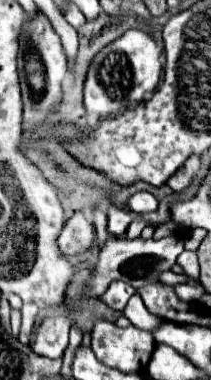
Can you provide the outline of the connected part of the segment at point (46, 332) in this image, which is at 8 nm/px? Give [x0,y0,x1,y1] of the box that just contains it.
[30,315,72,357]

